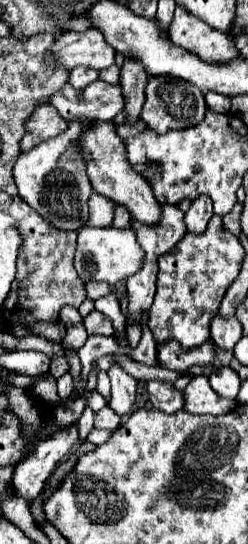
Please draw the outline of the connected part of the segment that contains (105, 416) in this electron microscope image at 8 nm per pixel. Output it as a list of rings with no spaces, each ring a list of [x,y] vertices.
[[[101,408],[97,414],[95,414],[95,428],[105,428],[105,430],[117,430],[121,426],[121,418],[109,408]]]

